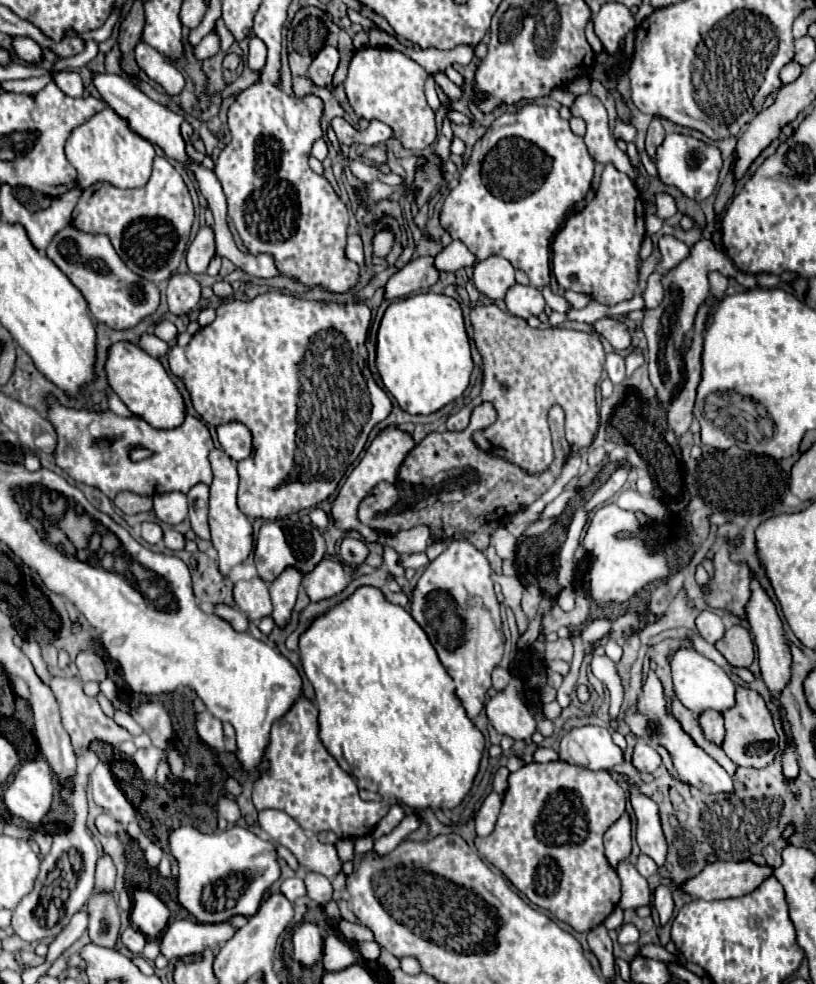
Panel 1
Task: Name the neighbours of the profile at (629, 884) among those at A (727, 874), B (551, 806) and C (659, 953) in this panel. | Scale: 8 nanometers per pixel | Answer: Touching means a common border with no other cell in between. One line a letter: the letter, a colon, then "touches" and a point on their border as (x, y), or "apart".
A: apart
B: touches (619, 886)
C: apart

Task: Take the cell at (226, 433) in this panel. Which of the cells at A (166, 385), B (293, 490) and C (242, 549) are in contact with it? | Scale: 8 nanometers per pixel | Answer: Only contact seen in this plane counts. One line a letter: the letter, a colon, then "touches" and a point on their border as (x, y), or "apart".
A: apart
B: touches (248, 429)
C: touches (227, 454)

